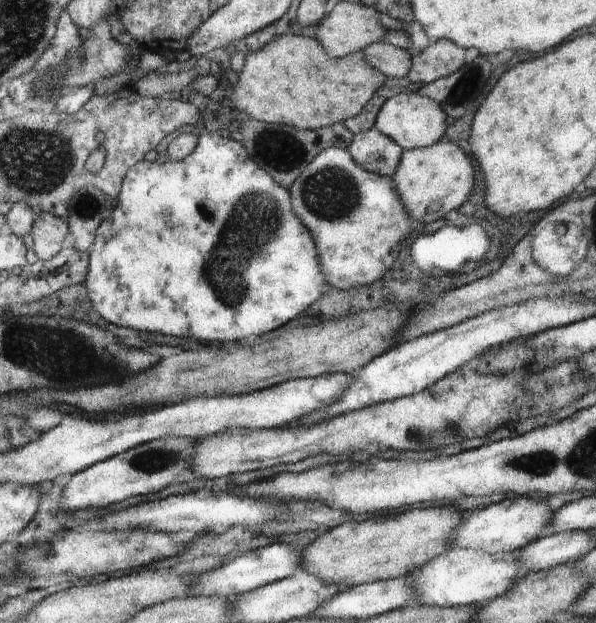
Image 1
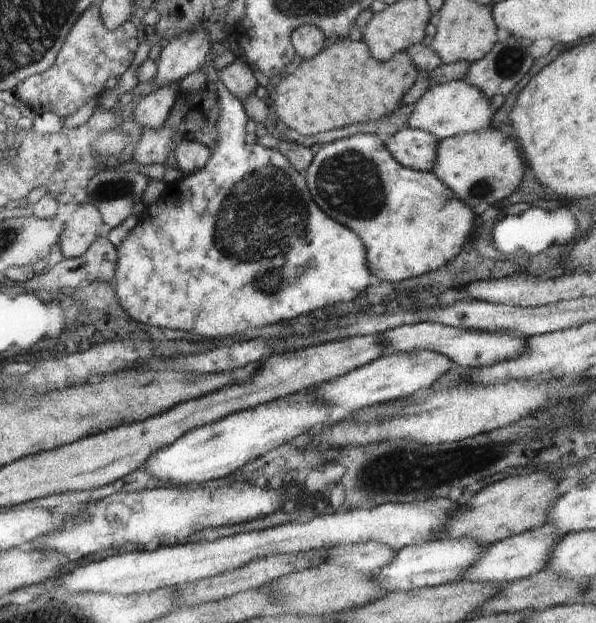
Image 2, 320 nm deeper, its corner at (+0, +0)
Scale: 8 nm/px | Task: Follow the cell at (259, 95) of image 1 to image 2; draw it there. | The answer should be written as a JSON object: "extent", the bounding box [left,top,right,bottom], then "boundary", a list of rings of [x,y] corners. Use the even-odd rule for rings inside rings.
{"extent":[270,38,421,135],"boundary":[[[340,38],[320,50],[316,58],[304,60],[294,74],[274,80],[270,92],[276,115],[288,129],[300,135],[316,135],[322,130],[390,116],[400,107],[406,90],[421,76],[406,51],[394,54],[390,60],[378,61],[370,56],[364,42]]]}

